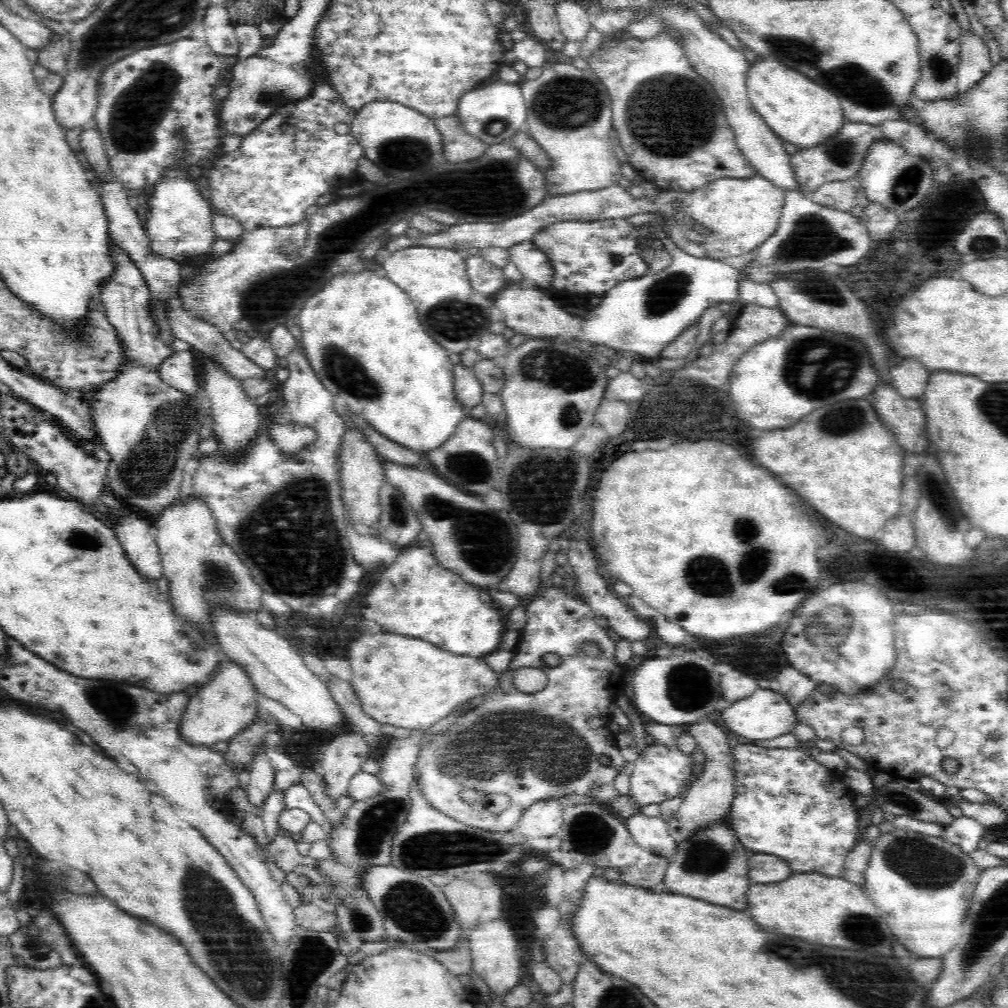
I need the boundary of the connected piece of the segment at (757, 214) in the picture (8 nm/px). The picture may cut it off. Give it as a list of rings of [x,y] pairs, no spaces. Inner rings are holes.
[[[756,174],[744,180],[716,180],[714,184],[706,184],[706,188],[683,193],[677,206],[685,212],[690,223],[698,222],[711,232],[699,237],[695,231],[688,230],[690,242],[698,241],[706,249],[706,256],[720,261],[727,256],[749,253],[772,236],[778,228],[784,203],[784,189]]]

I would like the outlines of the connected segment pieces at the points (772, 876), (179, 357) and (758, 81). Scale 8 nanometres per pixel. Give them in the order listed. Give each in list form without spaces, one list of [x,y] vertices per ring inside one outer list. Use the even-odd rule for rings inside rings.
[[[754,854],[749,858],[748,875],[752,884],[771,884],[793,876],[787,860],[775,855]]]
[[[193,350],[179,351],[175,356],[168,357],[166,361],[160,361],[158,366],[163,382],[174,386],[176,390],[181,390],[188,397],[194,397],[197,390],[201,389],[195,355]]]
[[[757,58],[752,66],[749,65],[746,86],[753,108],[762,115],[765,123],[786,144],[792,144],[796,148],[818,145],[828,137],[834,136],[845,121],[840,102],[830,90],[822,88],[820,84],[796,72],[794,68],[788,68],[785,63],[780,64],[772,58]]]

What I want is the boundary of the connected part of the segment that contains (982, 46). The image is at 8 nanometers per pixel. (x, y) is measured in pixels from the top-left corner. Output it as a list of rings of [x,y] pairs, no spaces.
[[[962,30],[960,66],[957,70],[958,96],[978,84],[993,66],[984,39],[972,31]]]

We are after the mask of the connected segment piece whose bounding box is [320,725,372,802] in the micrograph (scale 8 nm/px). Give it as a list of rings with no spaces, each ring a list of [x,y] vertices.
[[[350,725],[344,726],[342,736],[330,742],[330,748],[320,760],[320,768],[326,794],[333,802],[340,802],[347,793],[349,780],[361,771],[361,764],[371,757],[371,751],[362,734],[351,730]]]

